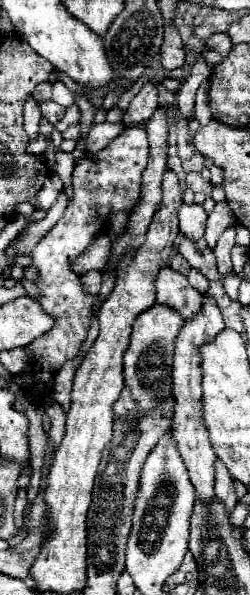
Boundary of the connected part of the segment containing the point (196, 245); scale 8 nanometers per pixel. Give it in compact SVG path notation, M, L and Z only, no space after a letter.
M181 236L179 240L179 254L189 262L191 268L199 270L207 280L217 280L217 282L225 282L225 278L217 272L215 266L215 254L213 250L205 244L205 240L189 240L185 236Z

